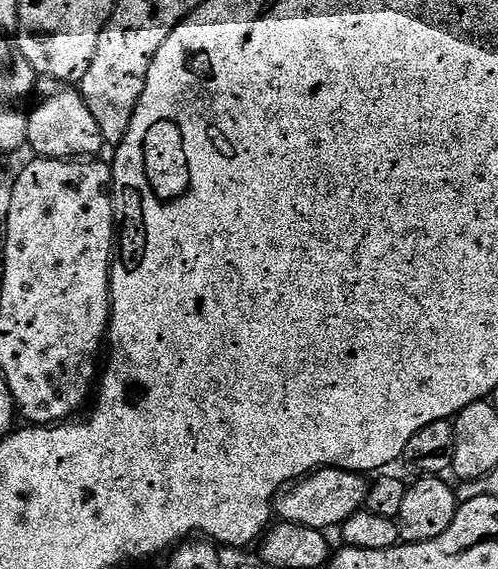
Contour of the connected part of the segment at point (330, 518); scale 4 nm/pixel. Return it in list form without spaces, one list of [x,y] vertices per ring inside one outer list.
[[[321,467],[299,480],[291,489],[285,490],[275,500],[274,511],[283,522],[306,525],[310,529],[327,532],[328,527],[339,528],[368,502],[369,480],[355,471],[343,471],[337,467]]]

